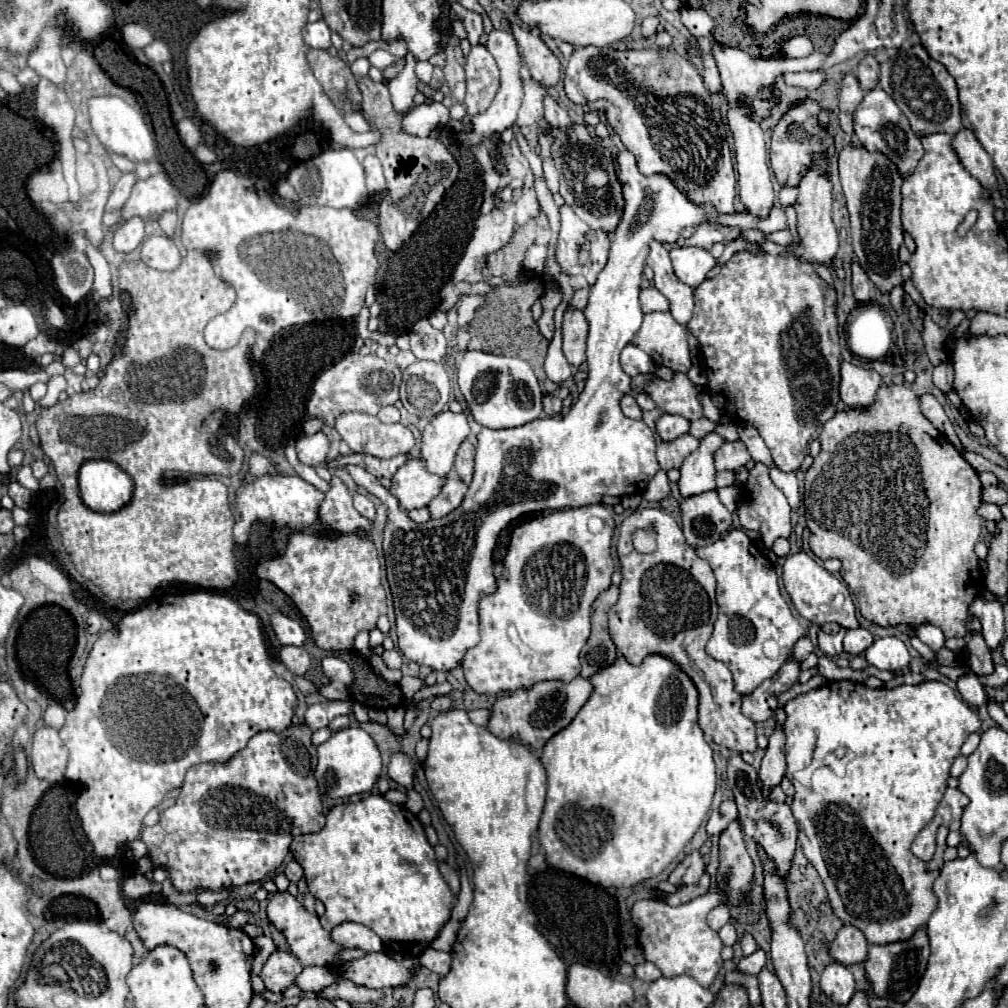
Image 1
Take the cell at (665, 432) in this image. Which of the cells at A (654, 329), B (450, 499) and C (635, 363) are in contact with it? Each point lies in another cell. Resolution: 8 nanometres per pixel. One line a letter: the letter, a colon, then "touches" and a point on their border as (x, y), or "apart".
A: apart
B: apart
C: apart

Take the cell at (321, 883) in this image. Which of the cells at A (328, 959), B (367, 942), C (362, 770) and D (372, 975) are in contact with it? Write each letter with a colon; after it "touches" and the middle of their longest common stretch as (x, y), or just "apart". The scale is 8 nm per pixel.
A: touches (322, 925)
B: touches (366, 927)
C: touches (344, 799)
D: touches (410, 957)

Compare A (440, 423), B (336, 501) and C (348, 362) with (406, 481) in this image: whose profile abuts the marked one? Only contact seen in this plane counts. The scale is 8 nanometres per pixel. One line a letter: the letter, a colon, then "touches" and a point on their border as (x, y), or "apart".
A: touches (431, 471)
B: apart
C: apart

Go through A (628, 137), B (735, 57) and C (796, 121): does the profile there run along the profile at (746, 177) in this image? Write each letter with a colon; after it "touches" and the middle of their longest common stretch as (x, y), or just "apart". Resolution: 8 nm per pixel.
A: touches (735, 172)
B: touches (743, 107)
C: touches (768, 162)

